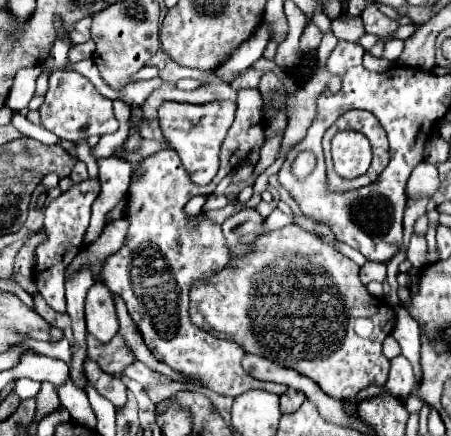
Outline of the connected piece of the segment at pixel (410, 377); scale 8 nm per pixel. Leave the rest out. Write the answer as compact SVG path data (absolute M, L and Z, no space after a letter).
M398 355L392 359L392 369L390 369L390 377L384 383L382 391L396 395L400 399L406 399L410 395L410 391L414 389L416 379L412 373L412 365L404 355Z

